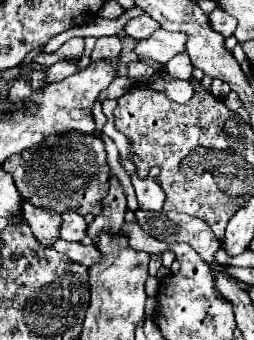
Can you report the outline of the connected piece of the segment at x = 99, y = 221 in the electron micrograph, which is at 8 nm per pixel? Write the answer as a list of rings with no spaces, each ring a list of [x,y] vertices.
[[[109,179],[111,181],[111,189],[109,195],[103,199],[103,209],[101,213],[95,217],[93,223],[87,225],[87,235],[95,241],[99,239],[101,233],[111,233],[111,237],[115,237],[115,233],[119,233],[121,225],[125,223],[125,193],[119,185],[117,179]]]

